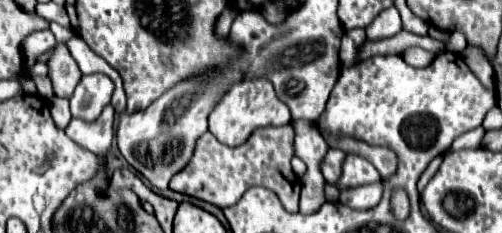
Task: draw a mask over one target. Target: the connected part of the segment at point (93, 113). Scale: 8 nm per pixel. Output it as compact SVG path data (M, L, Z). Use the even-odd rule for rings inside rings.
M84 75L70 97L70 111L76 119L94 121L100 117L100 111L110 103L114 93L114 83L106 75Z

